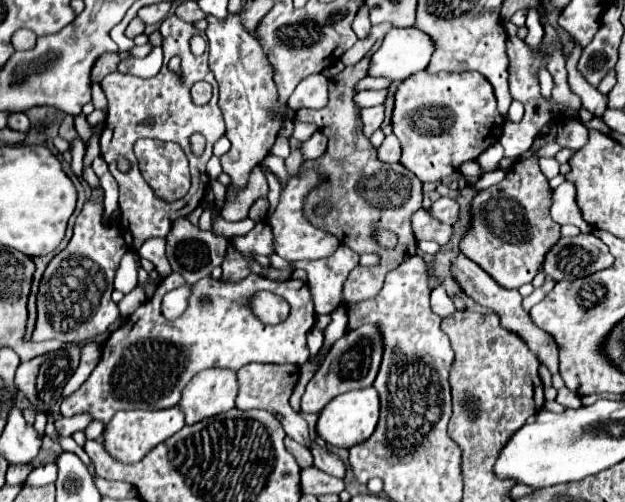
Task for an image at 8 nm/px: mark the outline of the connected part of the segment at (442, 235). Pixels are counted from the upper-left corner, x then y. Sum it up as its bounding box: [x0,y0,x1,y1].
[413,210,451,244]

